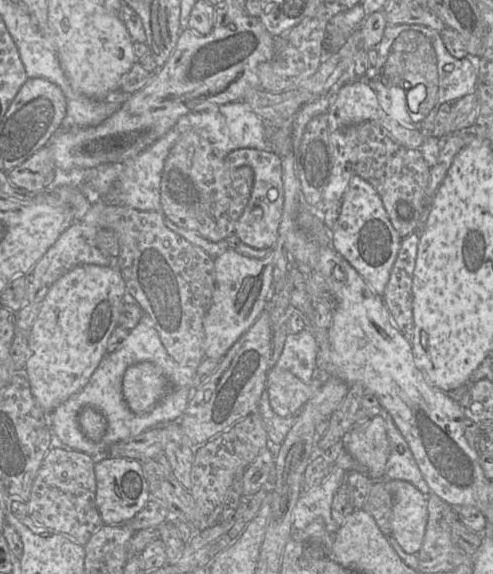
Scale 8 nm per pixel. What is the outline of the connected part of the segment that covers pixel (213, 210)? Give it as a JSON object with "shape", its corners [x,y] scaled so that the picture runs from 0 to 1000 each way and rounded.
{"shape":[[[400,228],[373,232],[347,258],[333,286],[327,369],[355,392],[394,401],[432,422],[456,418],[493,371],[511,329],[515,300],[505,289],[467,291],[442,275],[420,240]]]}

